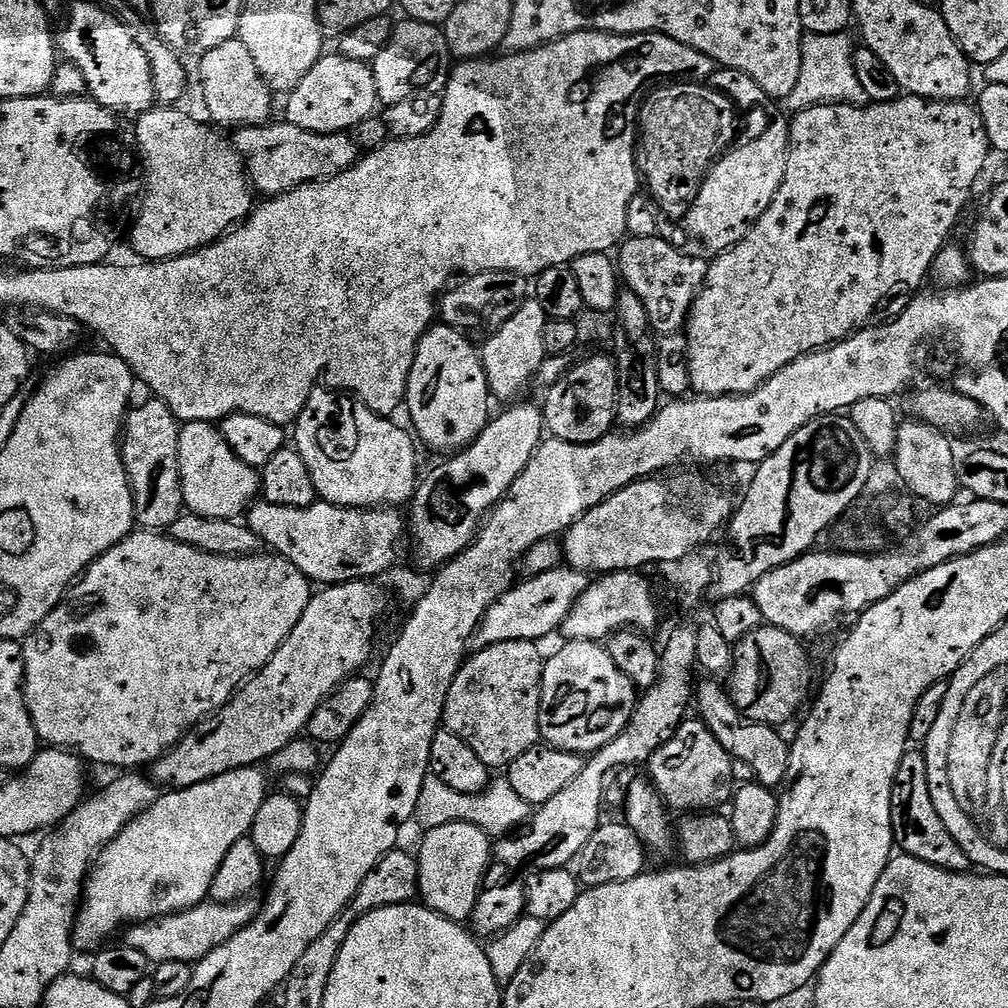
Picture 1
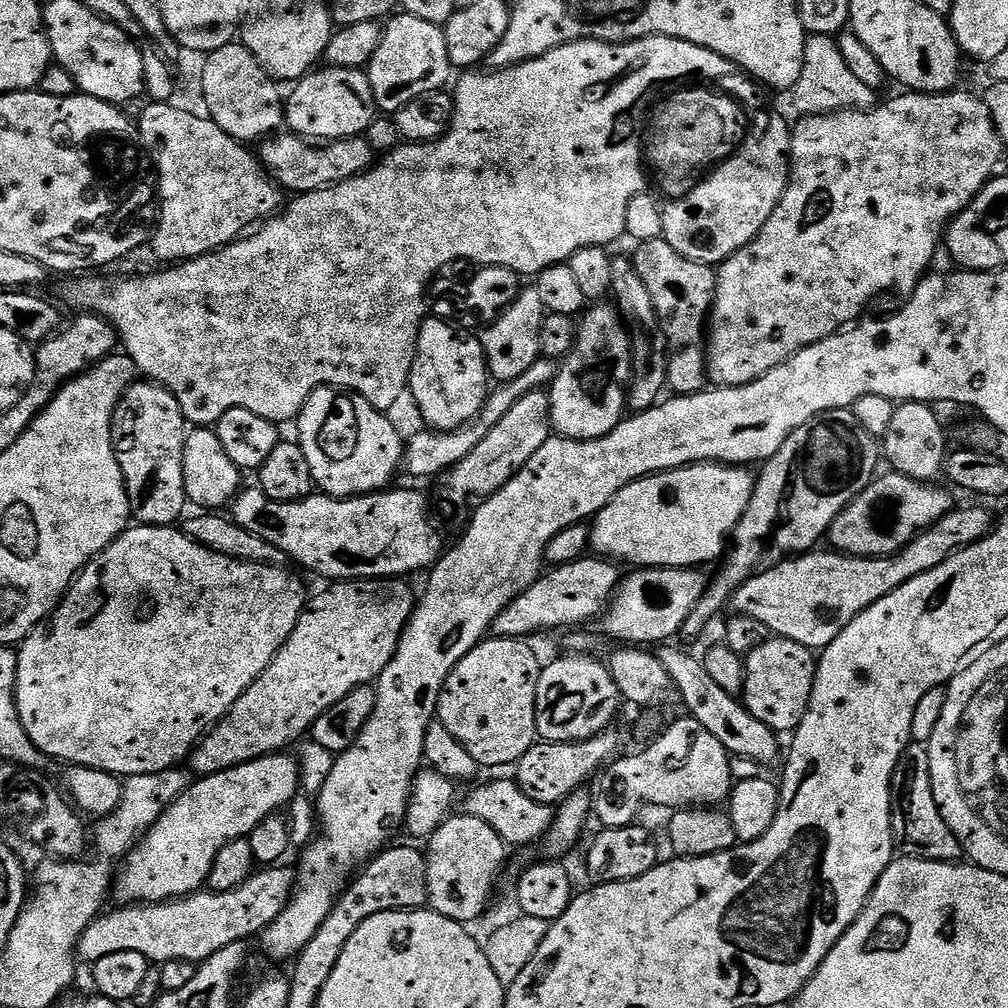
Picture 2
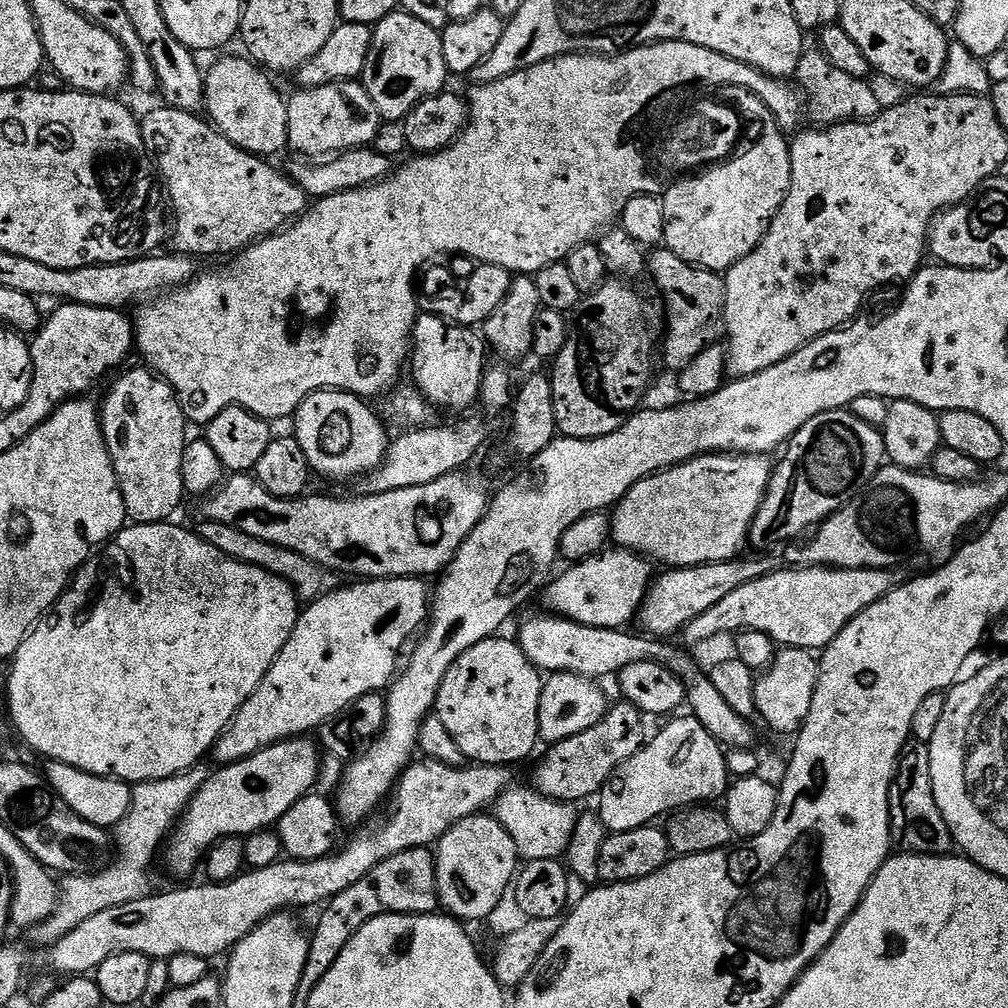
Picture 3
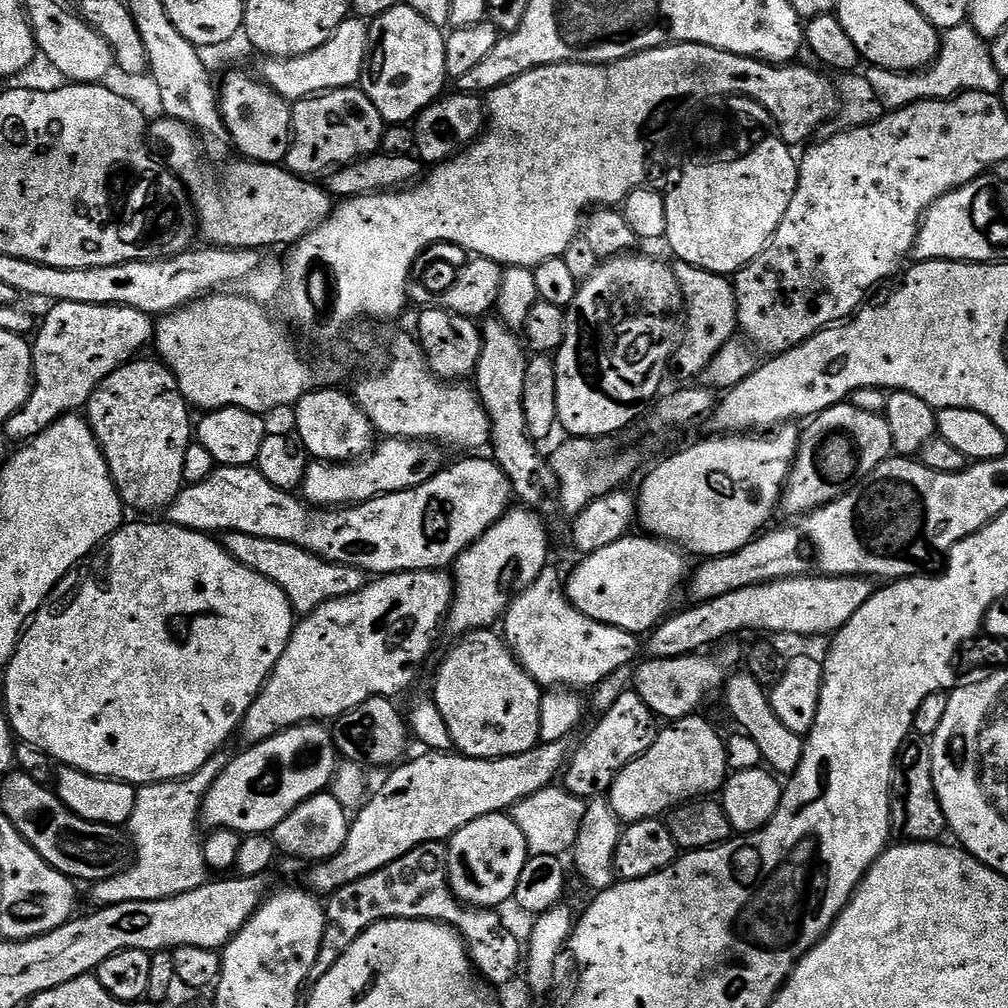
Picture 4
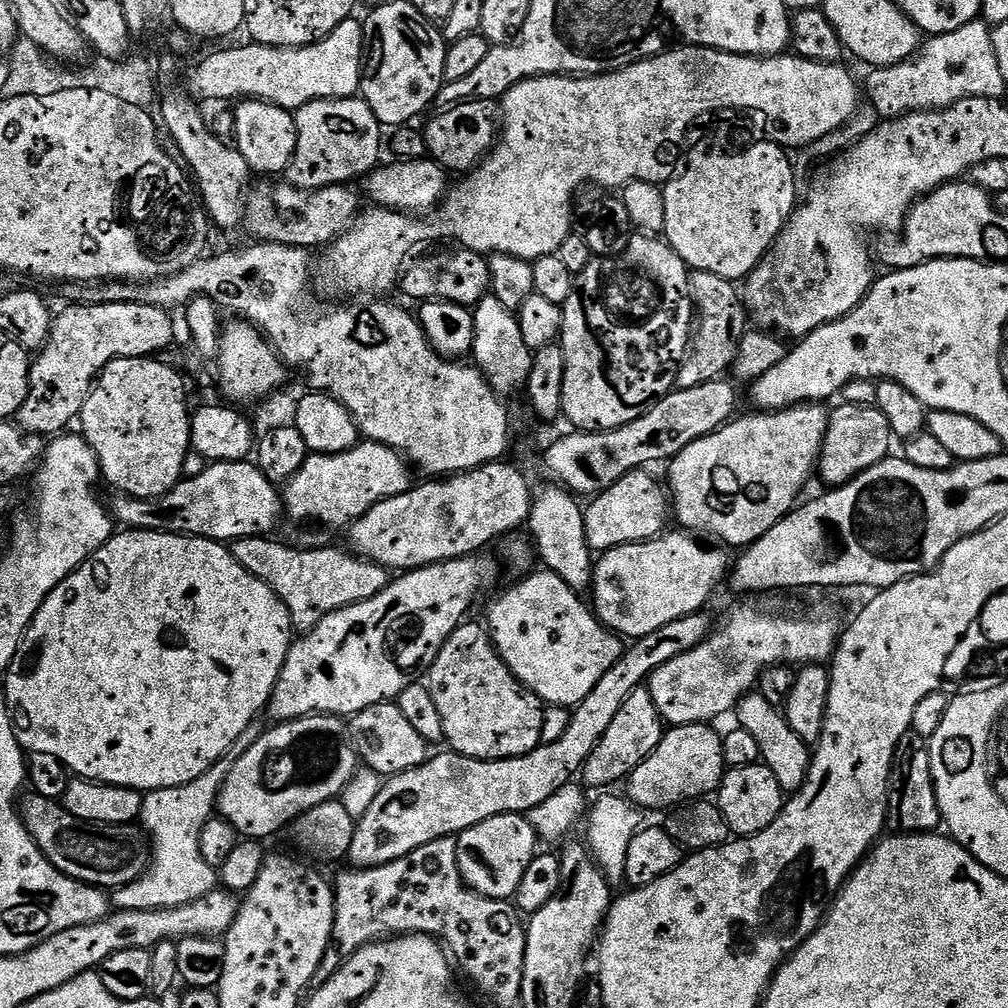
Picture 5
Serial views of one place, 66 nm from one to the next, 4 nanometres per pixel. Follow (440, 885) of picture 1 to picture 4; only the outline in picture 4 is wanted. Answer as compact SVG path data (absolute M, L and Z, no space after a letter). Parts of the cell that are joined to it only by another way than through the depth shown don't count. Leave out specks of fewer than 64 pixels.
M508 812L474 818L474 822L462 826L462 830L451 836L446 847L448 881L461 904L496 910L500 904L515 897L518 878L522 878L529 853L525 835Z

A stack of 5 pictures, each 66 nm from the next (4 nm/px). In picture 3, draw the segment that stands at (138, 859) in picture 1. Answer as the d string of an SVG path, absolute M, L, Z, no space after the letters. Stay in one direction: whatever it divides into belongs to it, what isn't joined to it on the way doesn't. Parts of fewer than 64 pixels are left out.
M293 738L280 744L270 746L250 758L240 760L237 764L225 764L217 767L208 780L192 798L180 823L170 836L168 864L176 876L188 876L205 859L206 853L213 844L225 840L227 836L249 837L253 832L271 829L276 826L288 810L303 796L311 793L319 778L322 752L317 741L312 738Z

